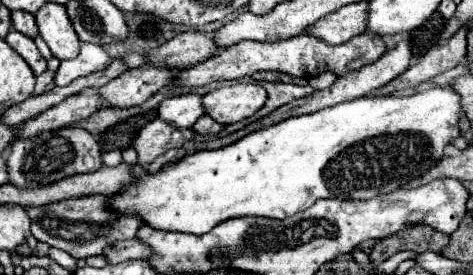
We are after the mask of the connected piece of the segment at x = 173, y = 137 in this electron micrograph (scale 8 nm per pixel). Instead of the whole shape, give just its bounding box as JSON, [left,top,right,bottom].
[134,119,196,165]

